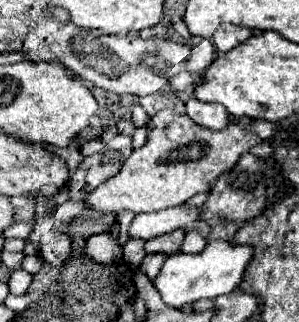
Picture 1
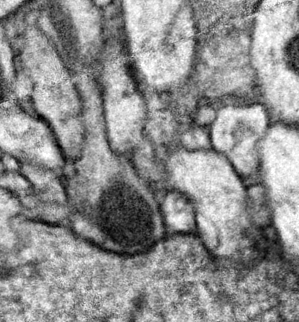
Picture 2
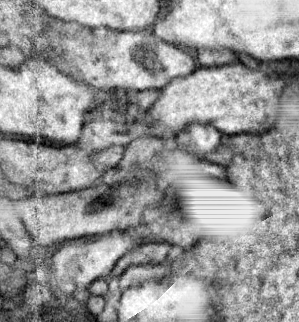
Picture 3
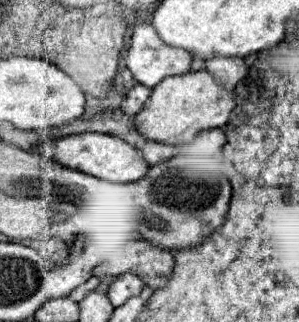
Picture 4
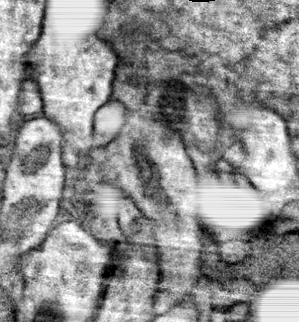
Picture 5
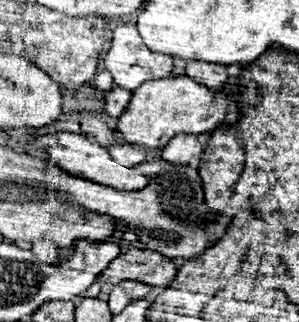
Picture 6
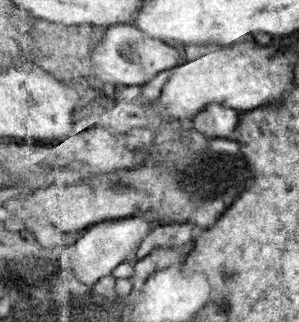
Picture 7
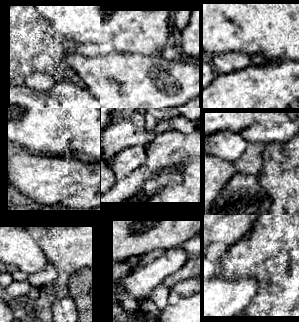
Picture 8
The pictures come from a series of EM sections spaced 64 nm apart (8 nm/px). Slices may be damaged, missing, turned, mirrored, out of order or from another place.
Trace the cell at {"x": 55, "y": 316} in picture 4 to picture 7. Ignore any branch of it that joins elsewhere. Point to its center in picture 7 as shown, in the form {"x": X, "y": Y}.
{"x": 66, "y": 290}

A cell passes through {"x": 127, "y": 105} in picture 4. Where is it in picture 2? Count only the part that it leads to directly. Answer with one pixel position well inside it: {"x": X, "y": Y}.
{"x": 196, "y": 139}

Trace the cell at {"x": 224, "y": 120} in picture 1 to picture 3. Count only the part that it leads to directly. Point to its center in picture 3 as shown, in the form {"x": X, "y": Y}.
{"x": 197, "y": 139}

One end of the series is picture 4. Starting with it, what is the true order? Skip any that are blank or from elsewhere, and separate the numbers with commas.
4, 6, 2, 7, 3, 8, 5, 1

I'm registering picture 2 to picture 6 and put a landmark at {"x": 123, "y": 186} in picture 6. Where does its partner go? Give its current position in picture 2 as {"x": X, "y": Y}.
{"x": 112, "y": 141}

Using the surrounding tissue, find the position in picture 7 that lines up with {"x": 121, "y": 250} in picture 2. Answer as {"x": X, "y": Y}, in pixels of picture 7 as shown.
{"x": 236, "y": 188}

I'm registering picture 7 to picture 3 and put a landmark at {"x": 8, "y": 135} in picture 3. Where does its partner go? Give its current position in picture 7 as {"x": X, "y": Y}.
{"x": 0, "y": 138}

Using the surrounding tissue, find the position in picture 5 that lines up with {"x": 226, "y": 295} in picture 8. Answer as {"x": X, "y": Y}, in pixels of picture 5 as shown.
{"x": 270, "y": 144}

